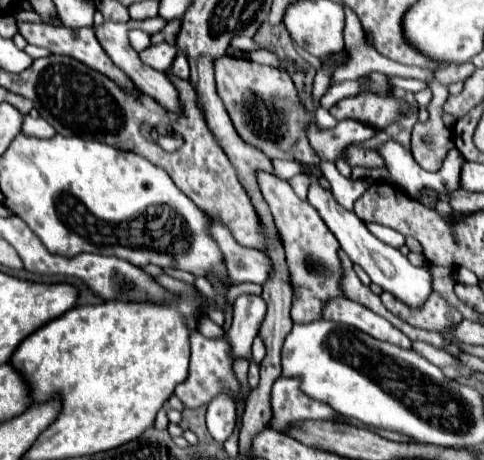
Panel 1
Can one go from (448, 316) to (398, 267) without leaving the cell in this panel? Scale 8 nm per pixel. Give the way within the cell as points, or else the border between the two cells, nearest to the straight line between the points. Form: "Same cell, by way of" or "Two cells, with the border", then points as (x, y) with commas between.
Two cells, with the border (384, 291), (391, 293), (396, 299), (399, 299), (412, 309), (423, 307), (423, 304), (426, 303), (433, 292)

